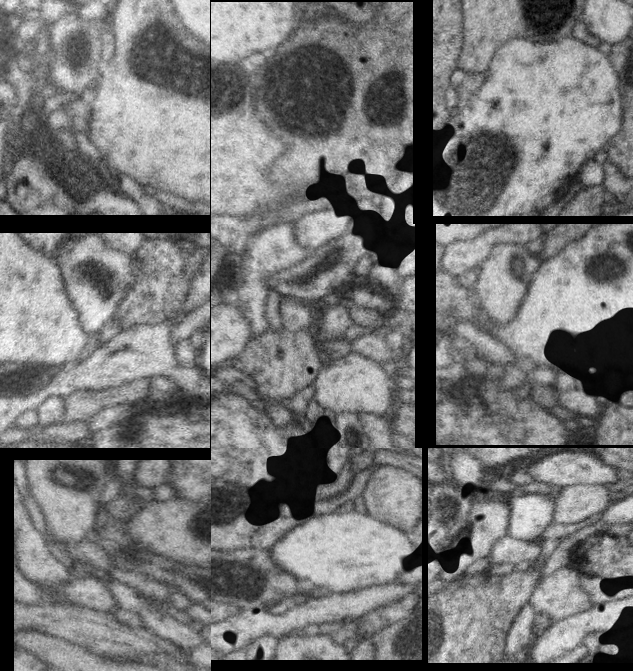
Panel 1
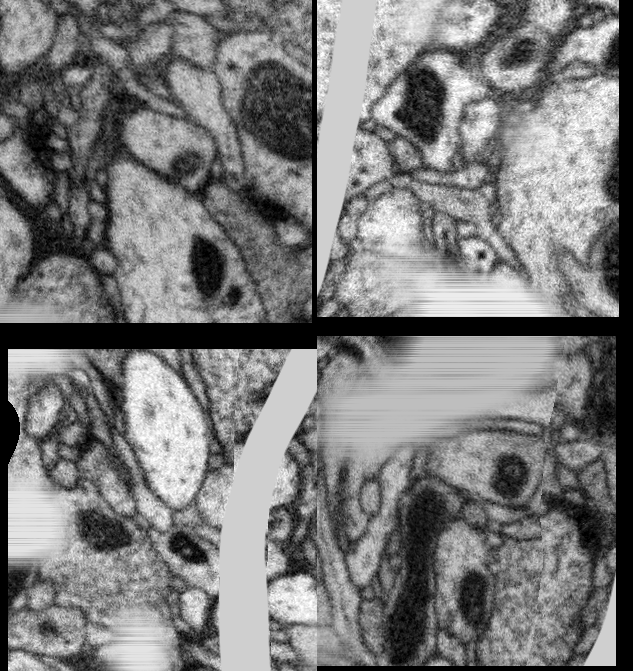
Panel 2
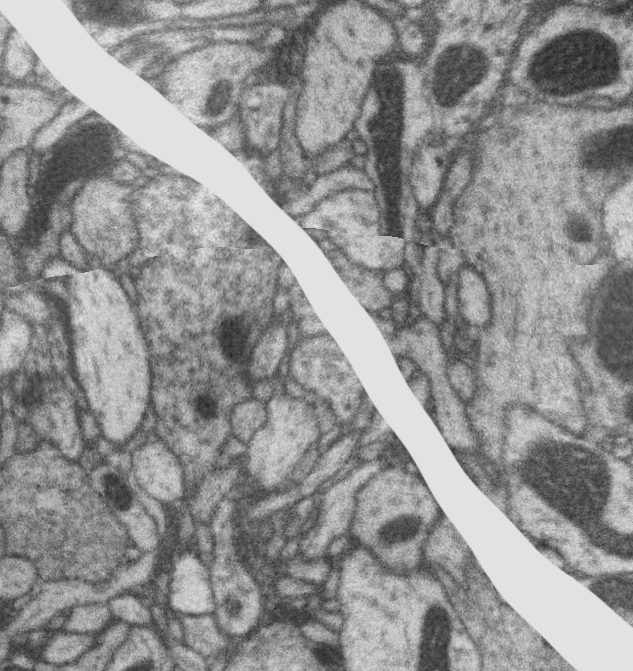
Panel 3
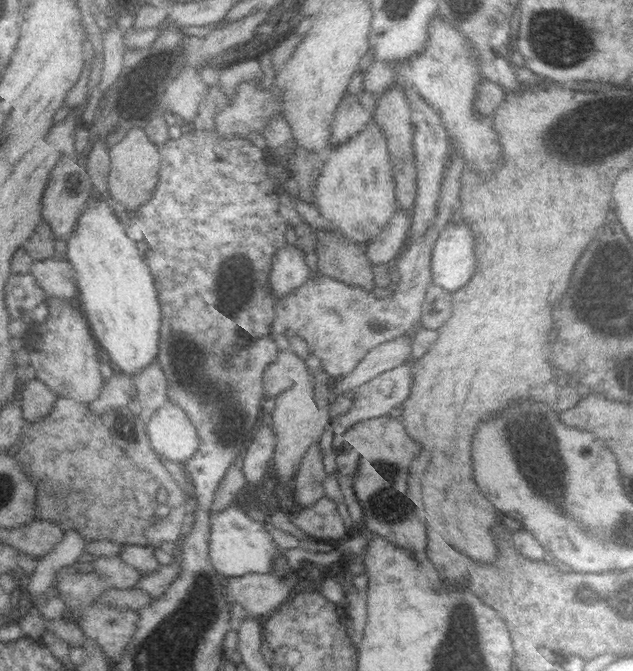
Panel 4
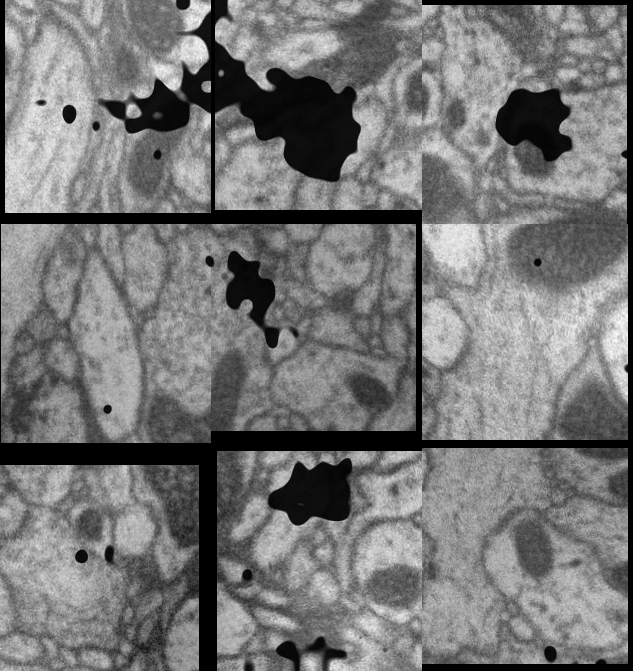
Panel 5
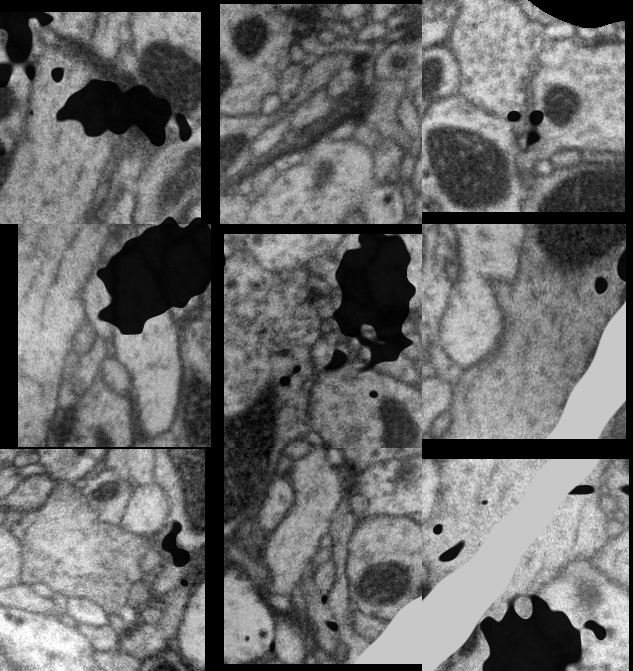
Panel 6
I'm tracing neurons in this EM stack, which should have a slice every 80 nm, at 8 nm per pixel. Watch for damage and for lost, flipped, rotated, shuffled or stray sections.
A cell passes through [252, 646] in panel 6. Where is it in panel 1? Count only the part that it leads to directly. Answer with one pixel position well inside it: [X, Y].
[533, 512]

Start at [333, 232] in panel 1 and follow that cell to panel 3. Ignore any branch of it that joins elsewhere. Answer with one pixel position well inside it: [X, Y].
[475, 299]

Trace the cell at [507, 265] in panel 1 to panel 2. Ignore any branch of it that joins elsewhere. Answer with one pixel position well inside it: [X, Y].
[181, 151]

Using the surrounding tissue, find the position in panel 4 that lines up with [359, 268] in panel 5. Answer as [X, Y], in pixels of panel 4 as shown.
[384, 198]

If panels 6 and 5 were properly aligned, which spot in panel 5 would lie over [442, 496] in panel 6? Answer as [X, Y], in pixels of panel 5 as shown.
[437, 471]

